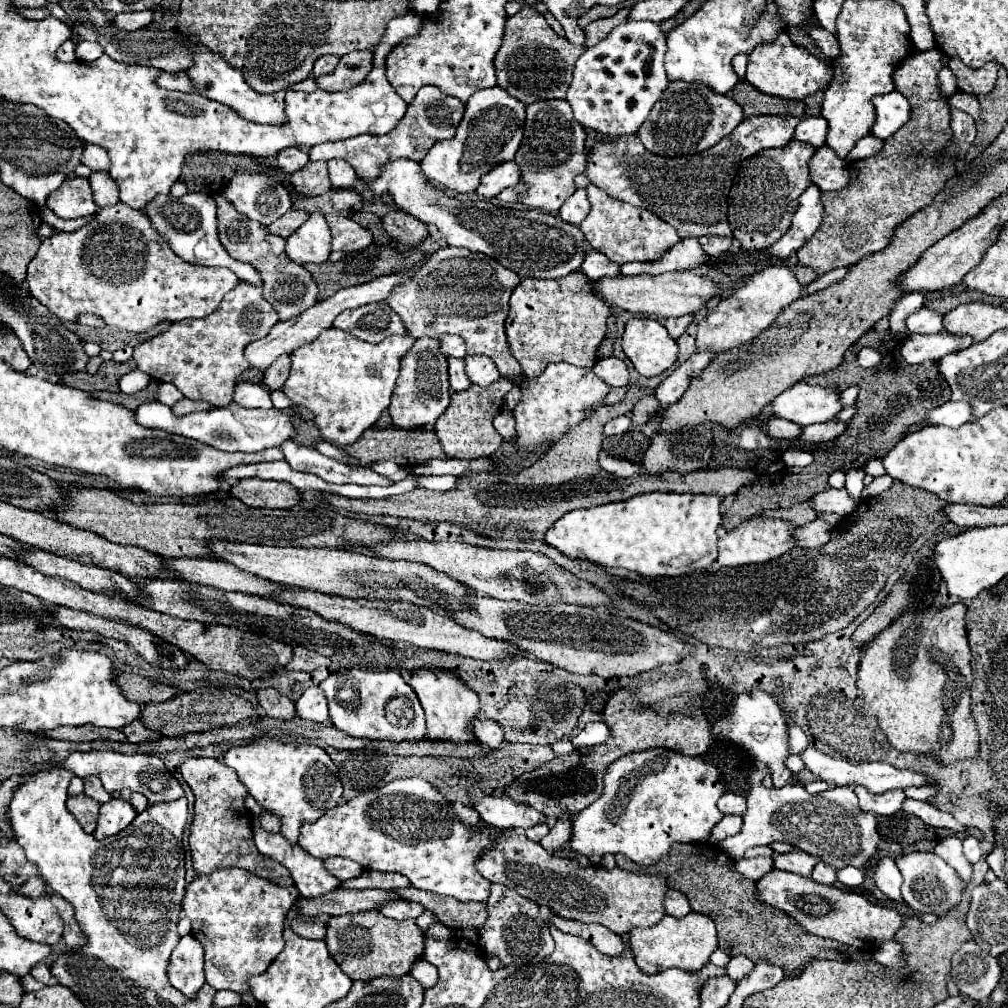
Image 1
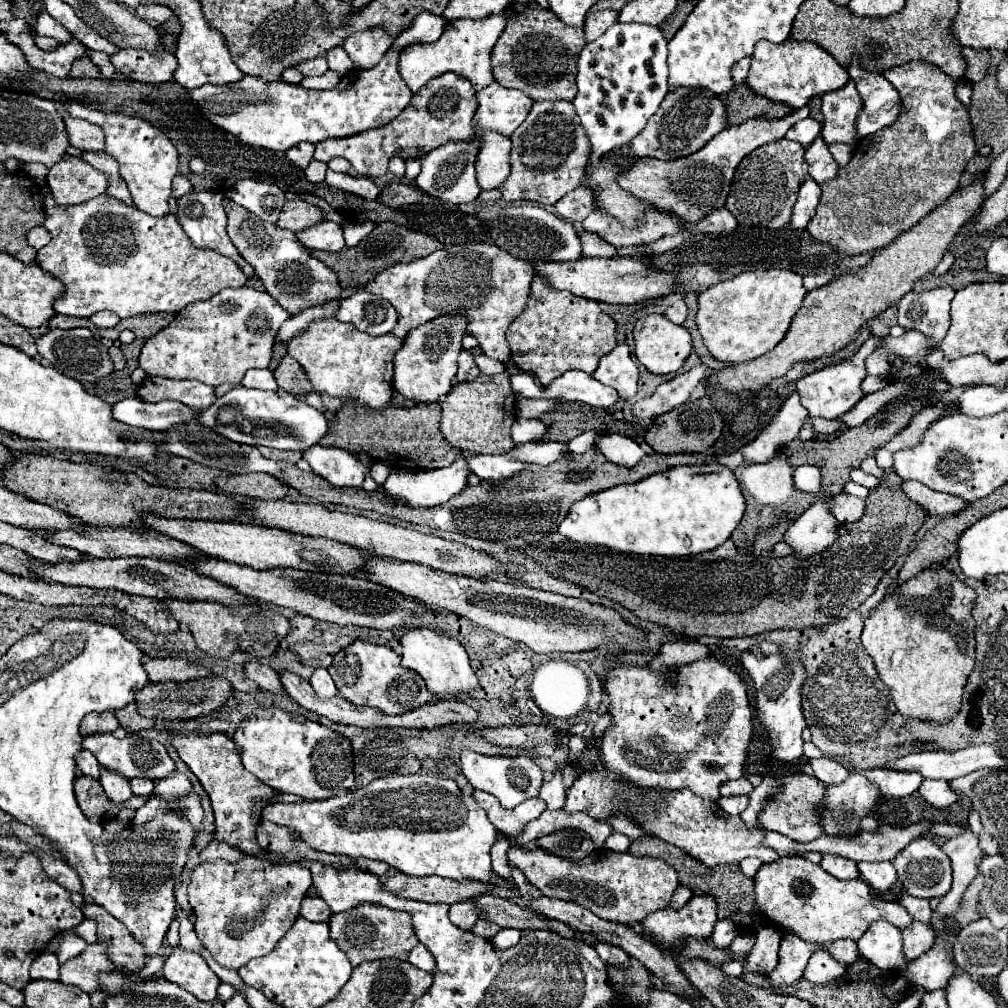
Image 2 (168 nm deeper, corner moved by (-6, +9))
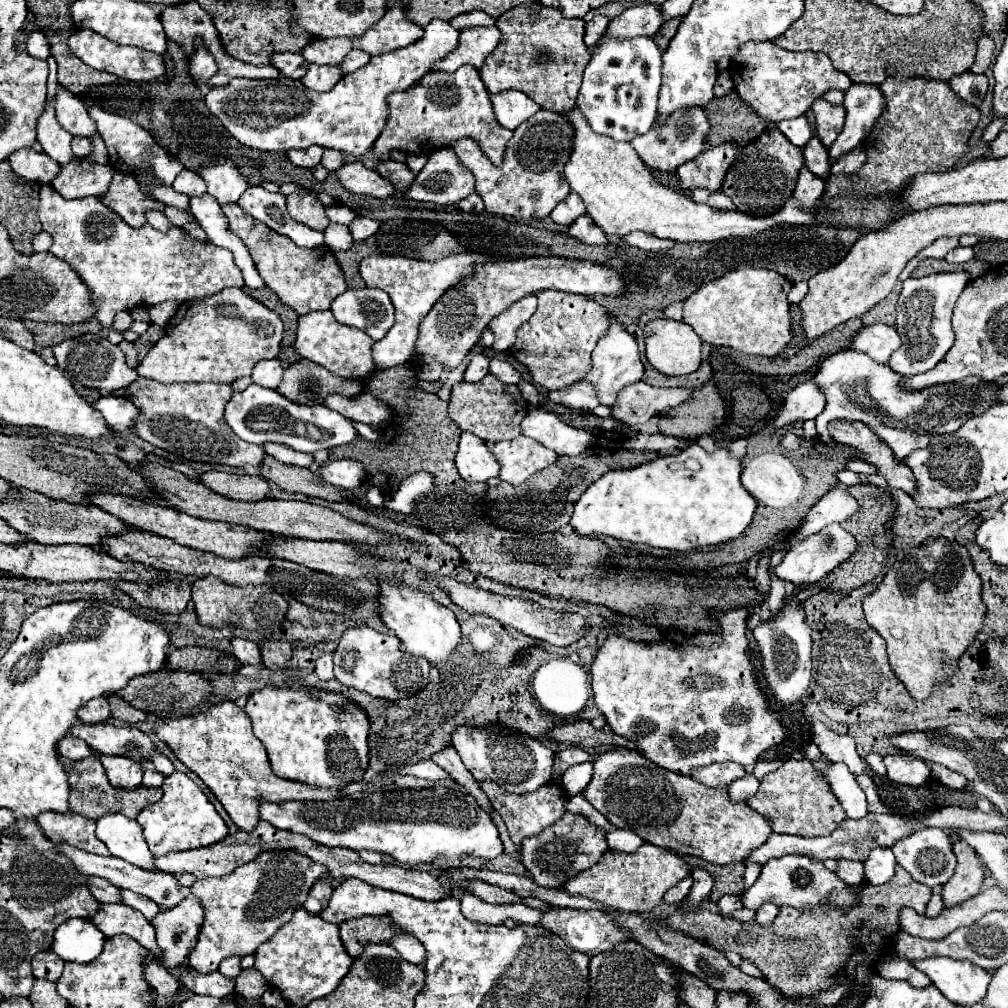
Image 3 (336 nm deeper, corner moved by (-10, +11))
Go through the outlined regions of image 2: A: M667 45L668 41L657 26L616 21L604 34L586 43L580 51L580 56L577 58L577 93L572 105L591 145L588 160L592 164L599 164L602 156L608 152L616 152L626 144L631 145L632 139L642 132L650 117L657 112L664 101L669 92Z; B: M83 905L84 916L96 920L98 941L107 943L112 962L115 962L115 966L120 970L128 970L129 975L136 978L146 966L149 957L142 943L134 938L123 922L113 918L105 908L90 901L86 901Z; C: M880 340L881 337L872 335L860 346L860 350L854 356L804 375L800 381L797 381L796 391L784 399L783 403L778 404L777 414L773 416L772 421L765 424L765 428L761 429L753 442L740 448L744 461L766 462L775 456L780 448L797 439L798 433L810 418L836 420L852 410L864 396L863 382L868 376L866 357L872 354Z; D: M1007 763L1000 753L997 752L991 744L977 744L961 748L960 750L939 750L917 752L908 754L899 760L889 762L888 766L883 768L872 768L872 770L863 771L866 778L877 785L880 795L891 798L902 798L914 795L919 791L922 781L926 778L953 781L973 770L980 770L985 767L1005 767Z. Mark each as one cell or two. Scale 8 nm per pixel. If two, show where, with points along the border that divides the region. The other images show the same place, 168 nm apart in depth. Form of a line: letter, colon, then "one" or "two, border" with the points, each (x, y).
A: one
B: one
C: two, border (796, 390), (801, 405), (811, 417)
D: two, border (888, 766), (898, 770), (918, 771), (925, 778)

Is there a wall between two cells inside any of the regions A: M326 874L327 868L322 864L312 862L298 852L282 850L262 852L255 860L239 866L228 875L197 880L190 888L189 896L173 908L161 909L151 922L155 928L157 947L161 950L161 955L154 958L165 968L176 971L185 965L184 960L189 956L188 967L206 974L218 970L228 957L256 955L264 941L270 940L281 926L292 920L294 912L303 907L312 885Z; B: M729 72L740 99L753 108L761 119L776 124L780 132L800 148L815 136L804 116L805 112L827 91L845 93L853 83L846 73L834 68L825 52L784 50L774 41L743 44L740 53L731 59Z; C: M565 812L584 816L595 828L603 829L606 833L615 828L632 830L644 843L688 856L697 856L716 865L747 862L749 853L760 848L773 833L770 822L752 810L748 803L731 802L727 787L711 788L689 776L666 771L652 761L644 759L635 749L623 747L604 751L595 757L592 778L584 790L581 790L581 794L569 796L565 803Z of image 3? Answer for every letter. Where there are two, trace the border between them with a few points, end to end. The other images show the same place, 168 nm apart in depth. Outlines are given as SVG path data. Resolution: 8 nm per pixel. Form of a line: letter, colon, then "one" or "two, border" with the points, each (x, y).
A: two, border (190, 893), (201, 903), (203, 918), (196, 943), (189, 955)
B: two, border (803, 115), (782, 119), (776, 124)
C: two, border (582, 793), (583, 797), (615, 827)

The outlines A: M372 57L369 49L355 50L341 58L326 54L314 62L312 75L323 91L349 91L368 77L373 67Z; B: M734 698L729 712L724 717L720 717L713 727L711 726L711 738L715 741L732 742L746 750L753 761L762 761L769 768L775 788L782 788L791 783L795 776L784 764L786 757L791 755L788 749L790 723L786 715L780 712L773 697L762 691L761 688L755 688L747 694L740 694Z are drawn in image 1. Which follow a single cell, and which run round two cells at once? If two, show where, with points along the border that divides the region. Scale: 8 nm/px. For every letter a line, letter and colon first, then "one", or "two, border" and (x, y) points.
A: two, border (341, 58), (332, 70), (315, 78)
B: one

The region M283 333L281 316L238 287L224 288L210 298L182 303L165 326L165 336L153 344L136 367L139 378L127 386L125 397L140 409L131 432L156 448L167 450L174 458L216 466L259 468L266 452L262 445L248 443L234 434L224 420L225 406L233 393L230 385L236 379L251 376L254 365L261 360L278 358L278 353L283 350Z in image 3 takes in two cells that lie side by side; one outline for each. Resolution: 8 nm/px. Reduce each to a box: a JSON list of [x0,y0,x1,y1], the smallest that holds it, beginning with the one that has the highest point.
[[136,287,284,385],[125,377,266,468]]

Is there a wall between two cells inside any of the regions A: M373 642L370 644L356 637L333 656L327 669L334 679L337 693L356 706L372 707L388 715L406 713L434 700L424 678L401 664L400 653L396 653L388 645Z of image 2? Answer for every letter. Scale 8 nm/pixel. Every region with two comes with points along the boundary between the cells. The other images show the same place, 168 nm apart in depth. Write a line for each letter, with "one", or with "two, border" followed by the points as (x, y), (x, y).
A: one

